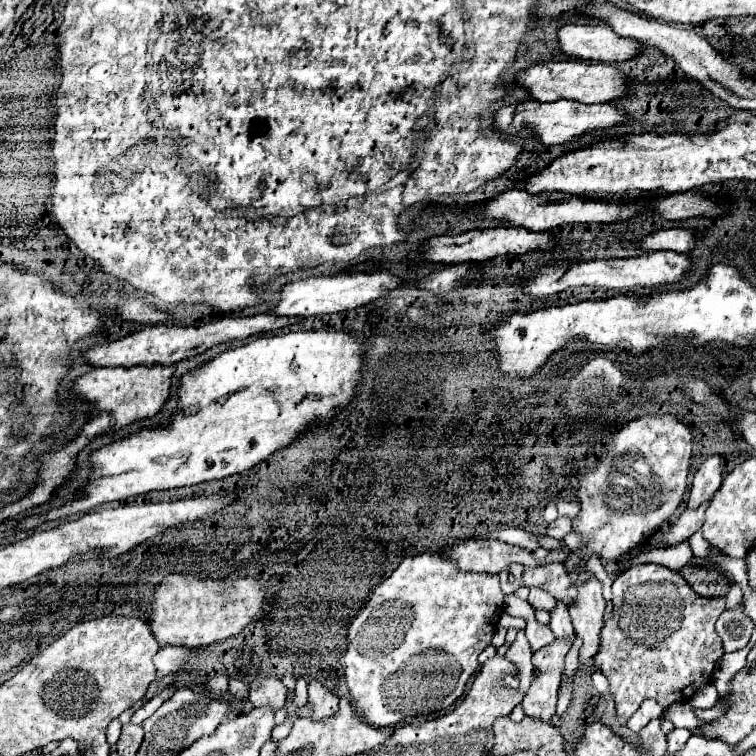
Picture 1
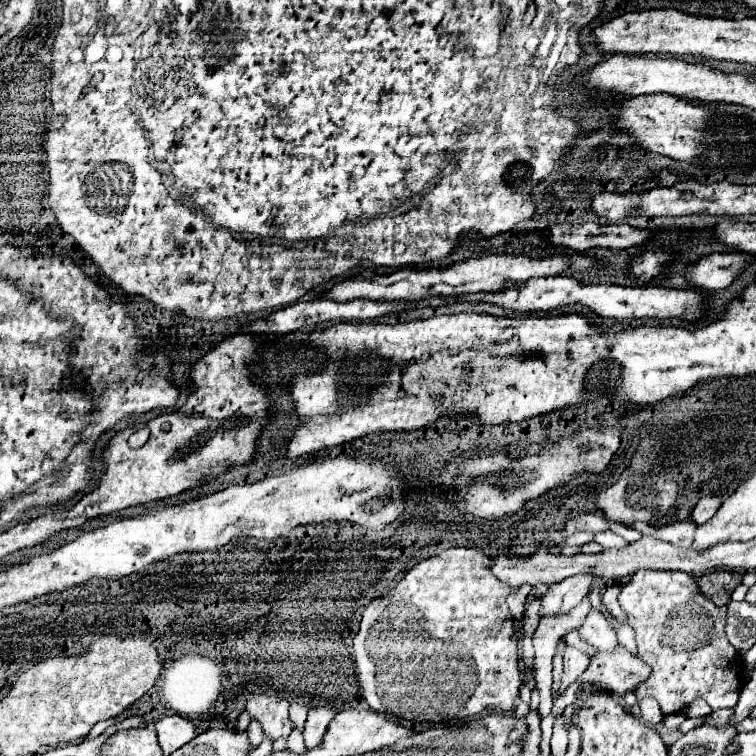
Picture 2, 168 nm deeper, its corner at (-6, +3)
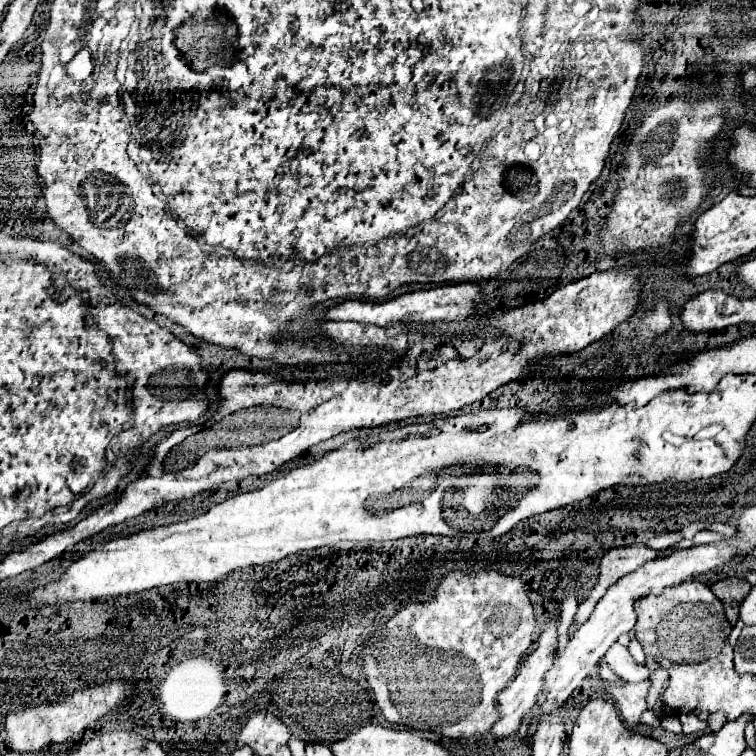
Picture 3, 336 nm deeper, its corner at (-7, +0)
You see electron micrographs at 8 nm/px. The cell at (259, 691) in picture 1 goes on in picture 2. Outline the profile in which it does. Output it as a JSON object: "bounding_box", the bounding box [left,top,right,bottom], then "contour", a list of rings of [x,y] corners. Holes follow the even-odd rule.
{"bounding_box":[245,694,291,741],"contour":[[[255,694],[247,701],[245,709],[261,723],[265,737],[275,741],[291,733],[289,706],[289,701],[281,699],[277,694]]]}

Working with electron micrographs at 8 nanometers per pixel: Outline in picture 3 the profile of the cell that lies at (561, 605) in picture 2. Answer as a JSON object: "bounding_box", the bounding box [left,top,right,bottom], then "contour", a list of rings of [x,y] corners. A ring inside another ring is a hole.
{"bounding_box":[492,618,558,738],"contour":[[[552,618],[546,626],[546,630],[542,632],[540,640],[538,640],[538,648],[534,650],[534,654],[528,654],[524,660],[522,660],[522,666],[520,666],[520,672],[516,676],[514,682],[510,682],[510,686],[498,696],[498,710],[500,710],[500,720],[496,722],[496,726],[492,726],[492,736],[494,738],[508,738],[512,736],[522,720],[532,712],[532,708],[536,706],[536,700],[538,700],[538,694],[542,690],[542,684],[544,684],[544,674],[552,668],[552,662],[554,662],[554,652],[556,652],[556,644],[558,644],[558,618]]]}

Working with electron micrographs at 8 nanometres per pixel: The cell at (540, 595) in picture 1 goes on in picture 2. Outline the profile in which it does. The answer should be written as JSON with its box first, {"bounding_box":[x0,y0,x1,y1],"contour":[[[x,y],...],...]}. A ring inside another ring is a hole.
{"bounding_box":[533,599,591,717],"contour":[[[583,599],[575,609],[559,615],[545,615],[541,617],[535,633],[533,633],[533,647],[535,647],[535,681],[537,689],[541,691],[541,701],[539,701],[539,715],[547,717],[553,709],[553,699],[551,699],[551,661],[555,655],[555,643],[571,629],[579,629],[583,619],[587,617],[591,609],[591,603]]]}

